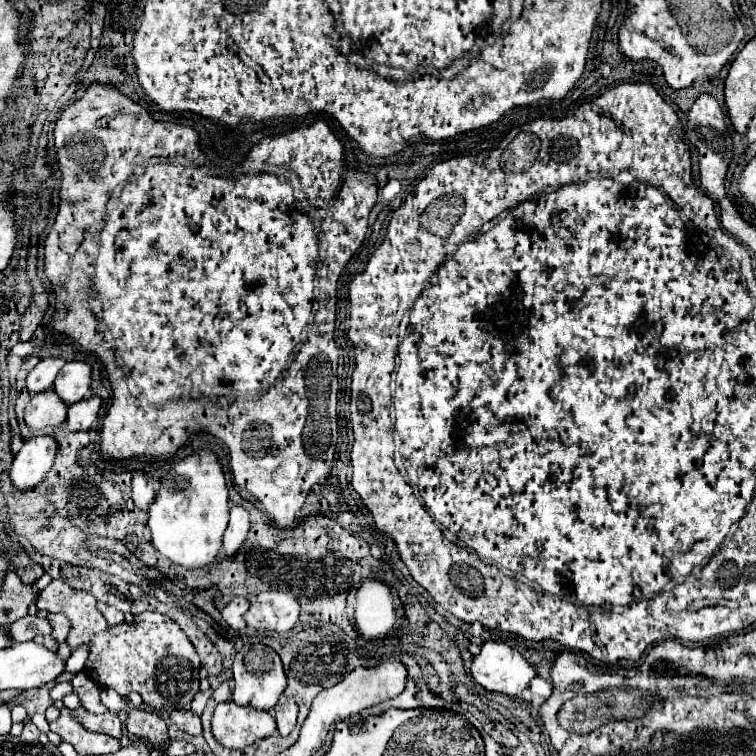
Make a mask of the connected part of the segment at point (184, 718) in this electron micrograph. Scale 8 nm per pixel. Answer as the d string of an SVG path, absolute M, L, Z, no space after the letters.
M173 710L171 712L171 722L175 722L175 726L181 728L189 736L199 736L201 734L201 720L191 710Z

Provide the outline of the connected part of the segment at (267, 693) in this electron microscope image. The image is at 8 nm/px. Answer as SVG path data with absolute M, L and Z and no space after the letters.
M249 644L243 646L233 660L233 702L239 706L253 706L259 710L271 710L275 702L281 698L287 678L281 666L281 658L263 644Z

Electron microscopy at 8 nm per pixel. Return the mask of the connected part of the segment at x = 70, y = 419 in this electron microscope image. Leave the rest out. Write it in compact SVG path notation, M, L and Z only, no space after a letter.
M89 396L77 404L73 404L67 412L67 420L65 426L71 432L81 432L81 430L89 430L93 426L93 422L97 420L97 412L101 406L101 398L97 396Z

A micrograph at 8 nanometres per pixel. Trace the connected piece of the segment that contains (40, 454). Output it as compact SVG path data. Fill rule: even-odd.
M51 436L29 438L23 444L21 452L15 456L13 466L9 470L11 484L19 490L37 488L51 470L55 452L57 452L57 442Z

